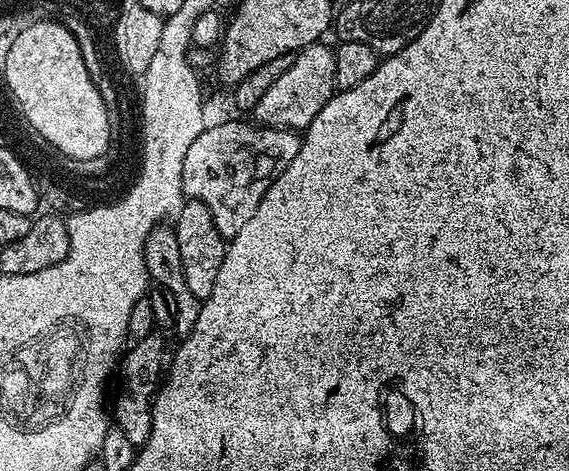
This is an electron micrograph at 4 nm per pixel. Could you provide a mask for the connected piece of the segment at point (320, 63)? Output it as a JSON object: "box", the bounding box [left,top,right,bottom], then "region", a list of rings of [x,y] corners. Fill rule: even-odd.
{"box":[254,42,337,129],"region":[[[324,42],[301,48],[293,55],[290,70],[286,70],[286,74],[282,74],[282,78],[278,78],[278,82],[274,82],[274,86],[270,86],[262,98],[258,98],[258,106],[254,109],[255,119],[270,128],[308,129],[318,110],[322,110],[322,106],[326,106],[328,99],[337,91],[335,61],[335,51],[327,48]]]}

